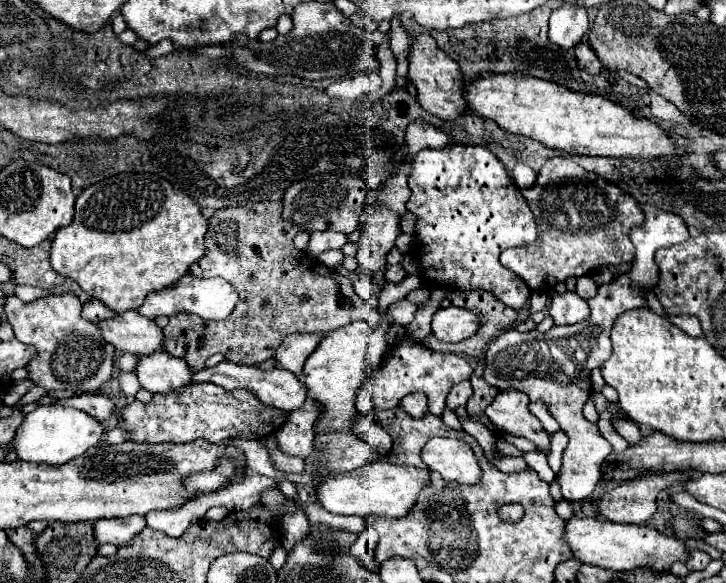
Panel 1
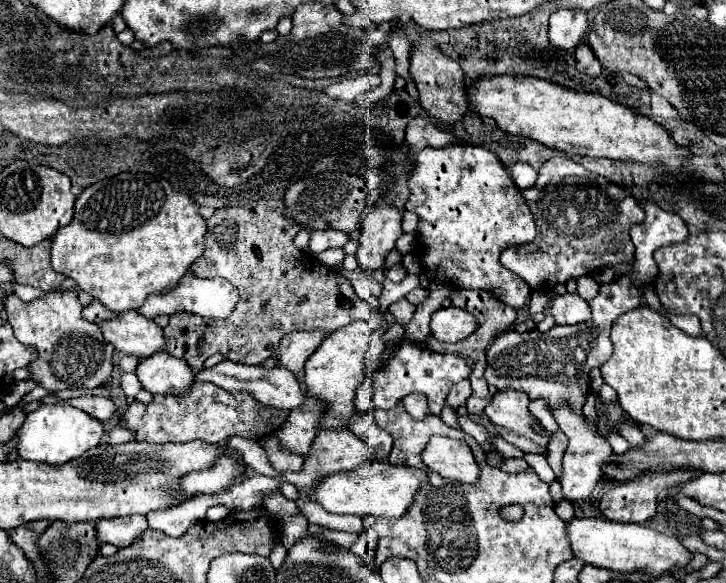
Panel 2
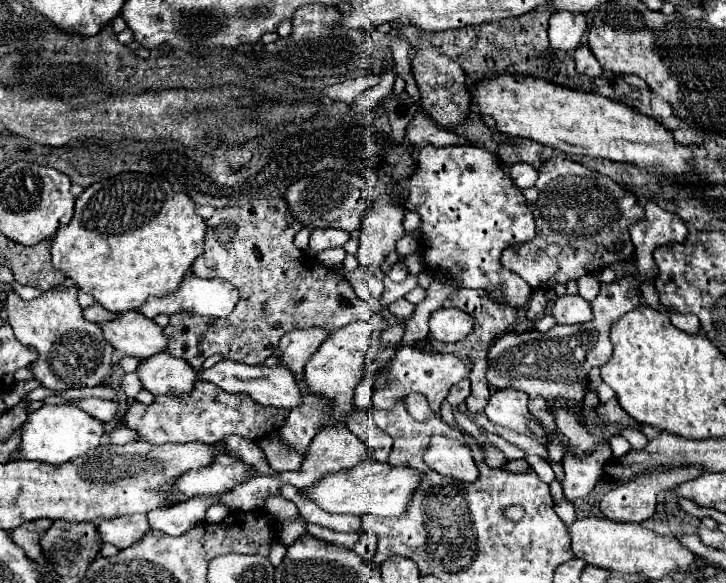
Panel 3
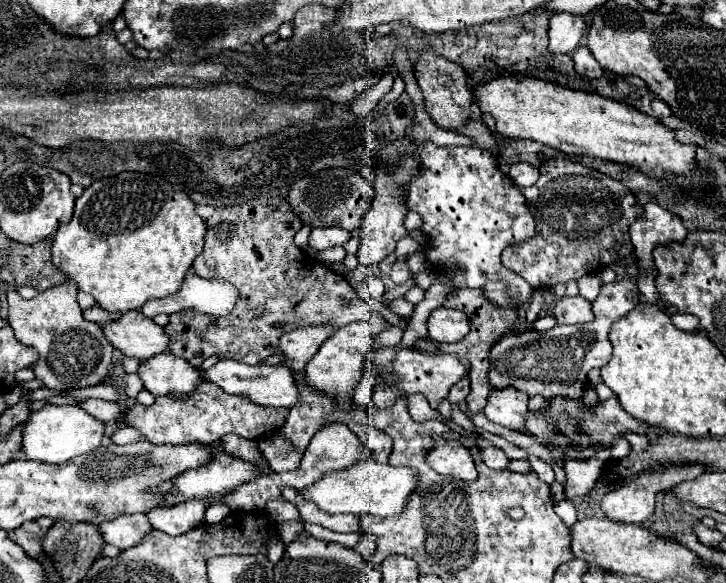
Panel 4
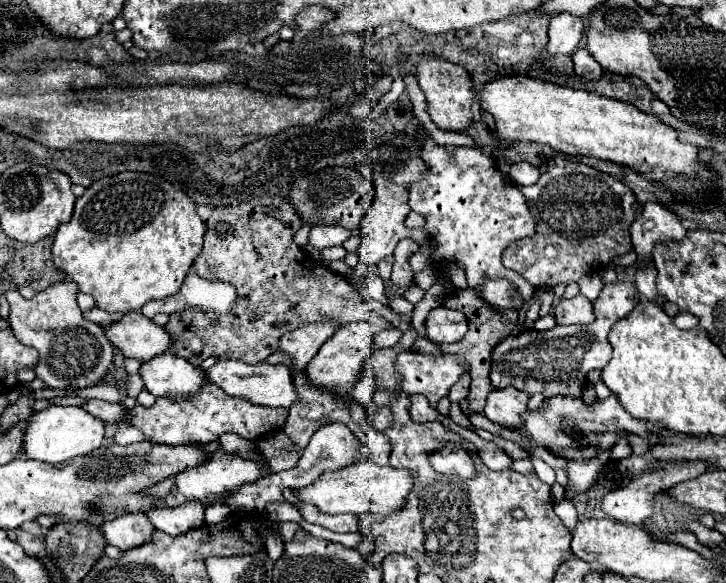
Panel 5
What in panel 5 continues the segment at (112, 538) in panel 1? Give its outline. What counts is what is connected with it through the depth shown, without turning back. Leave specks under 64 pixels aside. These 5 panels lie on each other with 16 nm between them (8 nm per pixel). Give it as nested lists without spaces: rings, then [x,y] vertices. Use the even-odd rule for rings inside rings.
[[[128,514],[128,516],[118,516],[114,520],[102,522],[100,526],[104,538],[108,544],[120,548],[122,552],[130,548],[138,548],[140,544],[148,542],[154,534],[154,526],[148,520],[146,514]]]

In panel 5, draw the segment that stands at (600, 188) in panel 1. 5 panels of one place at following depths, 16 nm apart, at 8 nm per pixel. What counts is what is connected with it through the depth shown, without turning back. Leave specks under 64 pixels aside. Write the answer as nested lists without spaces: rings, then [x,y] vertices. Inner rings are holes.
[[[554,156],[540,166],[540,180],[534,186],[520,186],[520,190],[536,222],[536,232],[528,240],[510,244],[502,254],[502,262],[506,268],[522,274],[532,286],[552,288],[560,282],[578,282],[582,276],[602,270],[610,258],[632,250],[630,224],[638,210],[638,198],[616,176],[590,168],[582,162],[572,162],[566,156]]]

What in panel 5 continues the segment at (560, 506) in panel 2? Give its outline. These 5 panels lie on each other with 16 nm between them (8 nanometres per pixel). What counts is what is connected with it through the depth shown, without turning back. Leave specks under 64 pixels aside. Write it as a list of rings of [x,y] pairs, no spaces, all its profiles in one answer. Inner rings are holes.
[[[562,500],[562,502],[556,504],[556,514],[560,516],[560,520],[564,522],[564,526],[566,526],[570,532],[572,532],[572,528],[578,524],[578,512],[576,512],[574,504],[568,502],[568,500]]]

